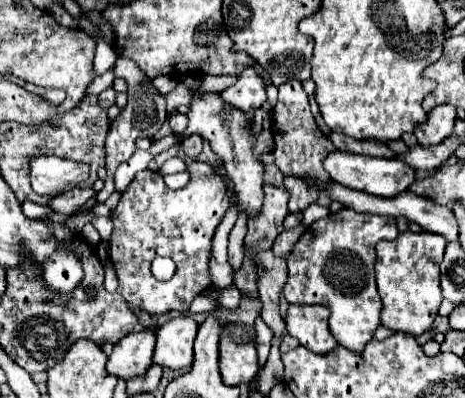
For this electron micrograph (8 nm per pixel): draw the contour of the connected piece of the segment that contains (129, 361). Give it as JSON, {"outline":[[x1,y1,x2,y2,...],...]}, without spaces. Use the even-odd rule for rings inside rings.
{"outline":[[154,329,132,331,114,345,112,355,108,357,106,371,122,379,142,375,152,365,154,345,156,345]]}

